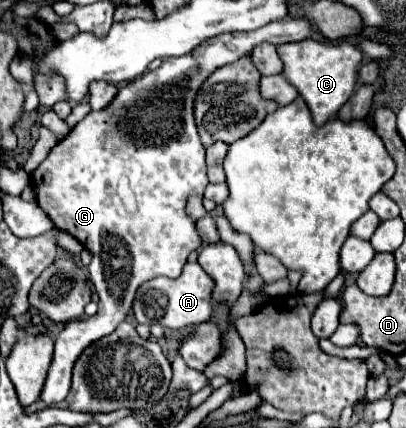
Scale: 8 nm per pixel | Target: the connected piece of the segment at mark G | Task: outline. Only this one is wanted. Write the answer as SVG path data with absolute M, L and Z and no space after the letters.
M288 17L246 33L220 33L218 37L212 37L210 41L198 45L192 55L188 53L182 57L164 59L156 71L146 71L142 77L120 87L114 101L106 109L90 111L60 143L52 147L46 159L30 175L30 185L36 191L36 201L40 209L52 219L54 227L76 237L92 253L88 273L94 291L98 293L98 313L66 323L56 337L54 359L48 369L44 389L40 393L40 401L44 401L46 407L54 407L56 403L64 401L70 389L74 361L92 341L110 335L118 327L118 323L126 319L128 311L132 309L136 289L144 281L150 281L158 275L178 277L182 273L186 257L202 245L194 221L184 211L188 197L204 195L204 189L208 185L204 145L198 137L194 121L194 97L198 95L198 87L202 87L202 83L218 67L250 55L252 49L260 43L282 45L288 41L306 39L310 35L308 27L310 23L306 23L304 19Z

